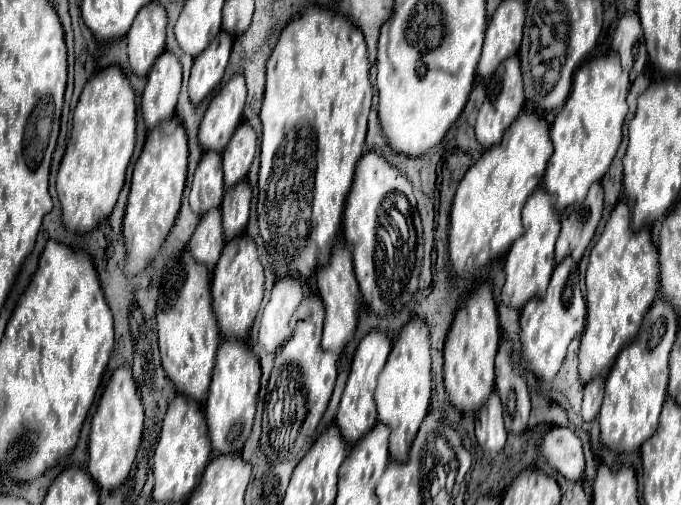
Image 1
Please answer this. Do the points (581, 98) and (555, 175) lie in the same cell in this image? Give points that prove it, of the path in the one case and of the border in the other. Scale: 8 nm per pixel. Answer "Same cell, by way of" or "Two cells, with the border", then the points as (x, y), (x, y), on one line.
Same cell, by way of (569, 137), (559, 161)

